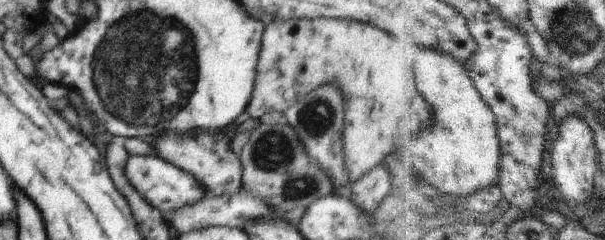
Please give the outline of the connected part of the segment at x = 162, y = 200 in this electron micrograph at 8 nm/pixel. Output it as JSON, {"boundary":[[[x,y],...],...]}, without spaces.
{"boundary":[[[151,154],[151,156],[129,156],[127,164],[125,164],[125,178],[159,212],[169,212],[169,210],[181,208],[205,196],[205,190],[187,172],[175,168],[173,164],[155,154]]]}

